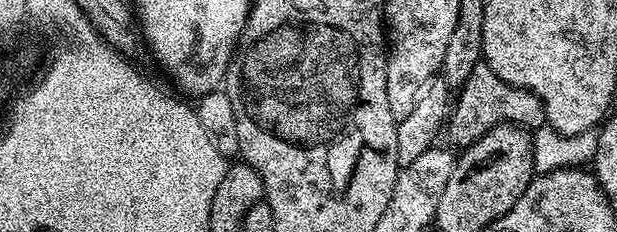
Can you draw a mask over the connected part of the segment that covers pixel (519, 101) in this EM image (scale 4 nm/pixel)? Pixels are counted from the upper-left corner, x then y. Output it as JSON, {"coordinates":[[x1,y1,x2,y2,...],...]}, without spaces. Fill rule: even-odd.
{"coordinates":[[476,65,456,94,447,118,447,134,454,141,452,144,457,147,470,145,487,135,487,131,506,123,520,125,526,131,538,129,546,124,545,104,531,91,508,85,503,79,499,79,499,75,495,75,489,65]]}

